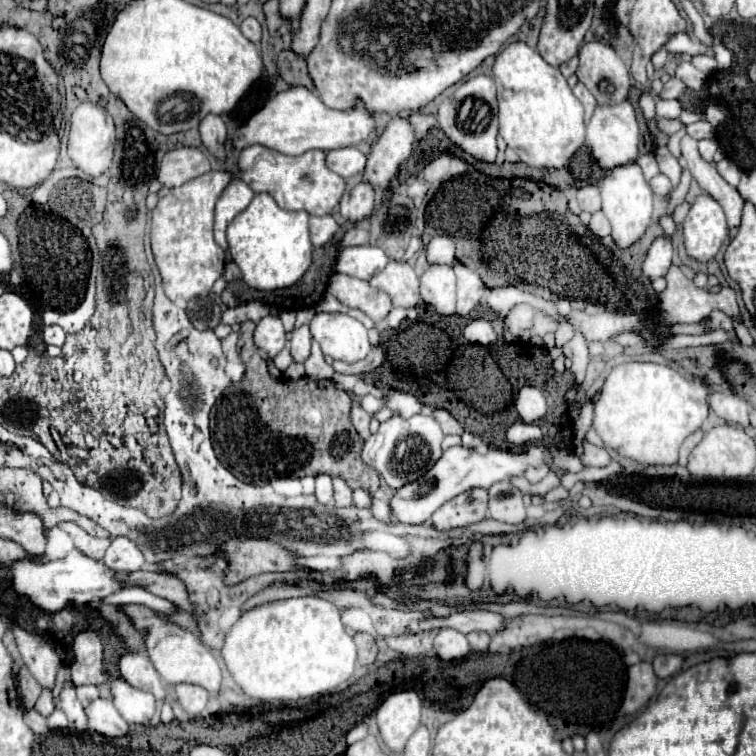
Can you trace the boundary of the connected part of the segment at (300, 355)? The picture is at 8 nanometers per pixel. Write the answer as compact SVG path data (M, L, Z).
M307 325L299 327L293 331L291 337L291 357L297 363L303 363L309 357L309 349L311 349L311 331Z

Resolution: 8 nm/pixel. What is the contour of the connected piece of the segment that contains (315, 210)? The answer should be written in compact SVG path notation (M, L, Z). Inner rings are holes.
M251 145L245 147L239 155L239 171L241 179L255 193L271 193L283 209L305 209L311 215L329 215L333 207L341 201L341 195L345 193L347 185L341 175L331 173L331 169L325 163L325 157L327 153L321 149L309 149L299 157L291 157L263 145Z

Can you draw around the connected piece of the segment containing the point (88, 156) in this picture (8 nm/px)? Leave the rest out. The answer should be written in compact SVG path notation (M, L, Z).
M81 103L71 115L71 131L69 131L69 157L75 167L87 175L103 175L113 159L115 149L115 125L107 109L99 103Z

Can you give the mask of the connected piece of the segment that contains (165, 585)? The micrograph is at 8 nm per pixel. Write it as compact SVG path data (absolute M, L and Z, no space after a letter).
M133 571L133 573L115 573L115 579L123 587L143 587L149 593L175 603L187 613L193 611L193 605L187 599L187 591L175 575L159 571Z

